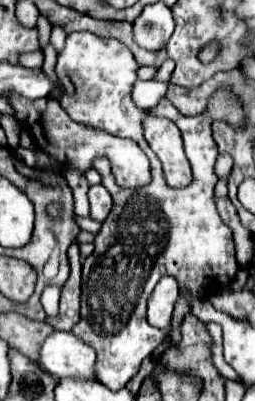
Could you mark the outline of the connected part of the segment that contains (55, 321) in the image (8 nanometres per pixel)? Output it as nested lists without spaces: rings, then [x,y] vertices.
[[[71,260],[71,264],[73,264],[73,272],[61,290],[59,316],[45,318],[45,322],[53,330],[67,330],[69,332],[71,326],[75,326],[75,322],[79,320],[79,296],[81,296],[81,272],[79,272],[79,268],[81,268],[81,262]]]

